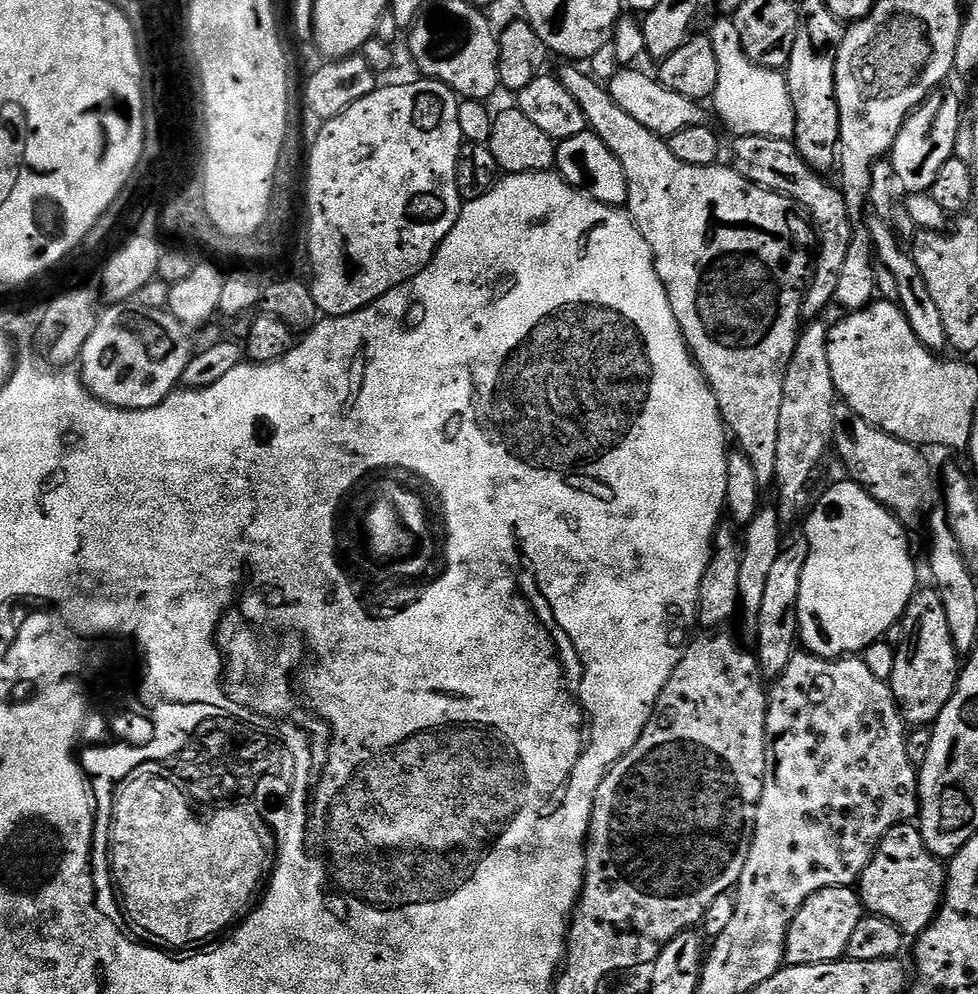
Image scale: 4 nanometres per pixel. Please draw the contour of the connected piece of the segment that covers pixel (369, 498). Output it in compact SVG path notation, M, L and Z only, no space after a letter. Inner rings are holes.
M384 470L378 476L380 484L357 484L354 495L345 496L336 513L337 557L346 564L348 560L361 580L355 587L354 598L364 612L377 618L416 609L424 595L440 587L442 552L448 550L451 540L450 532L441 526L445 506L438 490L416 478L409 479L409 484L396 481L396 476L395 471Z

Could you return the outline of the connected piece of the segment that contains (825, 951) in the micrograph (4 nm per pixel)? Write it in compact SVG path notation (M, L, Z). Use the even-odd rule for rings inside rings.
M855 887L827 888L818 890L794 914L784 947L784 958L788 964L829 964L844 956L846 942L850 942L850 933L858 927L858 922L865 915L860 903L860 893Z

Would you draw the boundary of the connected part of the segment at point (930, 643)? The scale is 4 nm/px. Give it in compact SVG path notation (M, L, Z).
M917 590L913 594L904 611L902 623L904 637L900 639L895 649L896 657L892 660L892 697L900 708L905 725L931 726L954 694L962 660L954 646L954 638L950 638L950 626L946 622L942 598L934 590Z

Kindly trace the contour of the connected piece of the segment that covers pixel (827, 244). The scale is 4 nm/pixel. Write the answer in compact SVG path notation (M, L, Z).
M736 136L732 144L732 160L735 170L750 182L771 192L788 196L795 202L797 209L806 213L814 229L814 240L820 244L820 253L814 256L814 267L804 293L802 316L811 322L835 301L838 278L846 261L851 242L851 222L848 220L846 202L841 189L835 183L827 184L825 177L815 172L802 158L792 140L770 138L769 136Z

